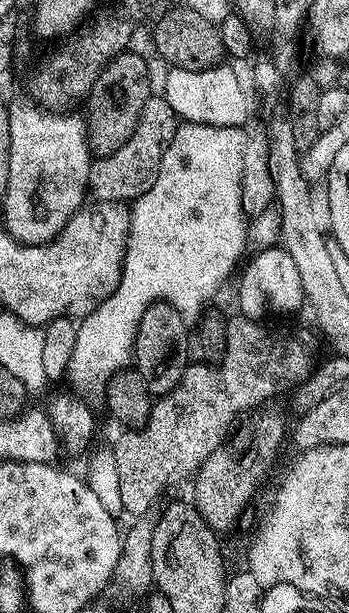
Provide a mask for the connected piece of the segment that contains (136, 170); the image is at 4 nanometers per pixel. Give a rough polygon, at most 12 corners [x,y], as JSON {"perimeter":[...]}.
{"perimeter":[[163,95],[142,106],[130,142],[93,159],[96,200],[138,199],[177,127]]}

